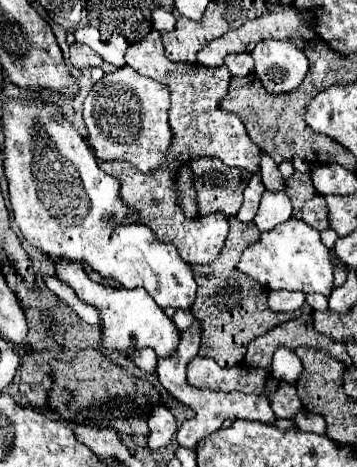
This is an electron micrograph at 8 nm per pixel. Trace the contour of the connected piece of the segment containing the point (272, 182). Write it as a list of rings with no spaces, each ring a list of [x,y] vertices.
[[[261,150],[261,178],[263,178],[263,184],[265,188],[269,190],[283,190],[283,184],[285,180],[281,178],[281,172],[277,170],[277,164],[273,162],[271,156],[265,154],[265,150]]]

